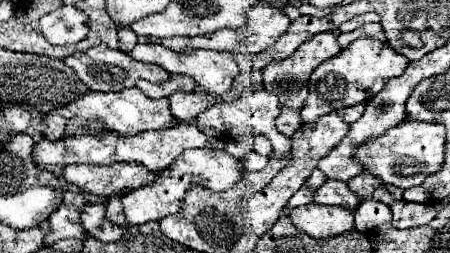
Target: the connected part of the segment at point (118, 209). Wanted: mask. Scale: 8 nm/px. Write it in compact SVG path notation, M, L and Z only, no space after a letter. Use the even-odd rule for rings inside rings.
M110 196L110 204L106 208L106 220L112 222L112 224L118 224L118 226L124 226L126 220L124 220L124 214L122 214L122 206L120 206L120 196Z

